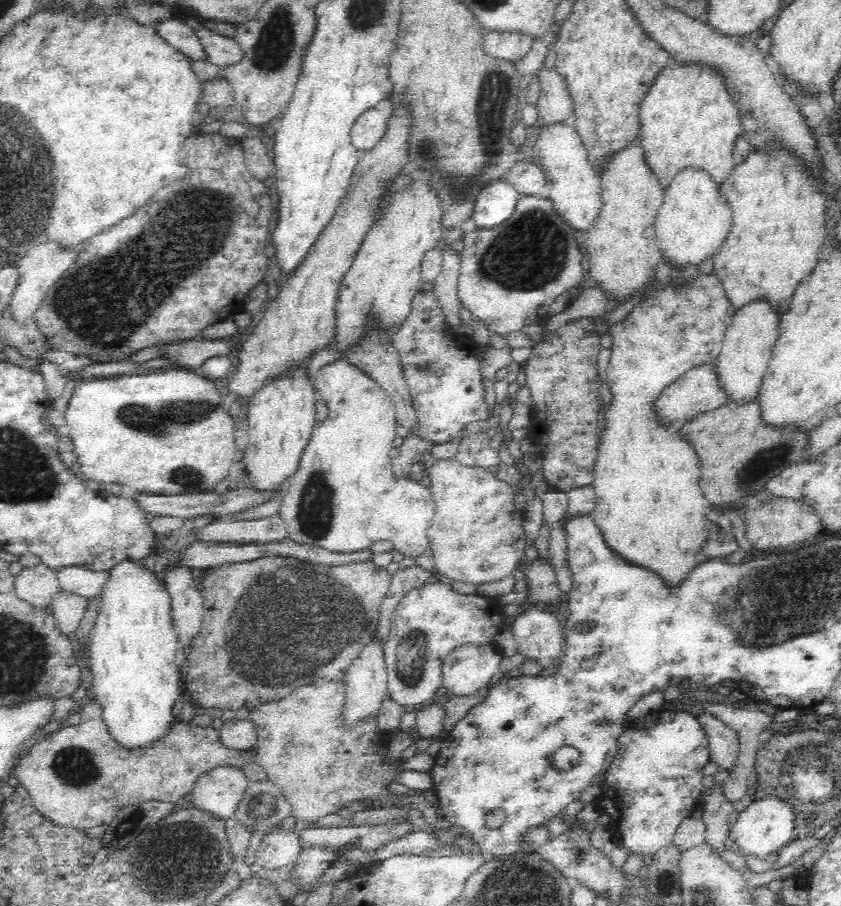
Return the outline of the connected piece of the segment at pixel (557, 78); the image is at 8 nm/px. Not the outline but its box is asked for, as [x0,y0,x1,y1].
[536,64,574,124]

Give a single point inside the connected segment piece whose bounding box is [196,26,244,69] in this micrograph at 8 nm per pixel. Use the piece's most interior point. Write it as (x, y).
(223, 51)

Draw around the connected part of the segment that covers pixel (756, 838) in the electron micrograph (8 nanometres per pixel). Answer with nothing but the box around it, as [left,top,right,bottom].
[729,795,796,859]

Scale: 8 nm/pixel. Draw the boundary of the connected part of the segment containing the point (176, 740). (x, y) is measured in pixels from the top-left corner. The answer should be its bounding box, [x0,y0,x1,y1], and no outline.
[14,698,255,829]

